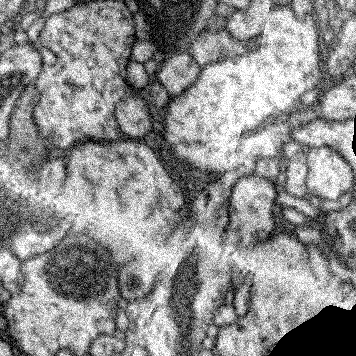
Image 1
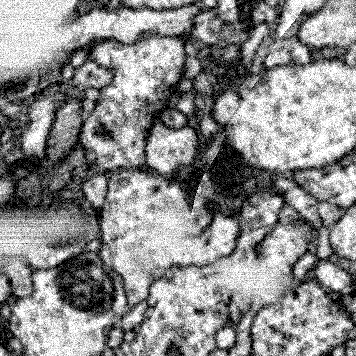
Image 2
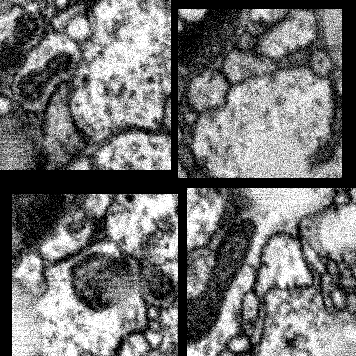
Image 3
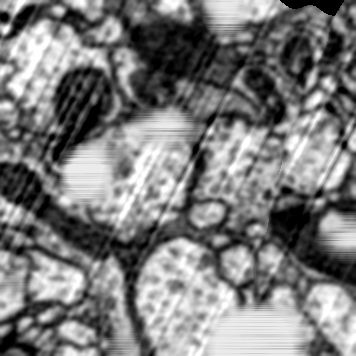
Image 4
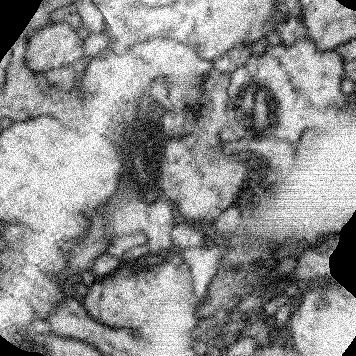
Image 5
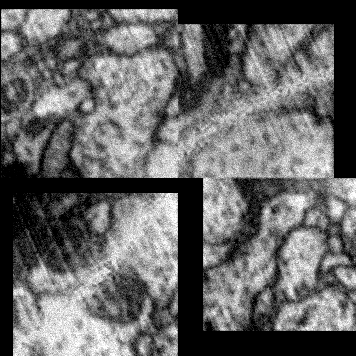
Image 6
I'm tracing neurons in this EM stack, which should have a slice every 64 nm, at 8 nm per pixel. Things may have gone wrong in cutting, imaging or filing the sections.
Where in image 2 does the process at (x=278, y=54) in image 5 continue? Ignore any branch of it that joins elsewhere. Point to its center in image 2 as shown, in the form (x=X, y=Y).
(x=67, y=322)

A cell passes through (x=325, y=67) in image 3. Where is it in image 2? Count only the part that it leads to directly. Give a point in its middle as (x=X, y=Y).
(x=355, y=56)

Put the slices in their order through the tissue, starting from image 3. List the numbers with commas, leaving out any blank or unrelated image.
3, 4, 1, 6, 2, 5

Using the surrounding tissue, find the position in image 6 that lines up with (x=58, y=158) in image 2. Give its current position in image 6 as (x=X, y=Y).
(x=53, y=173)

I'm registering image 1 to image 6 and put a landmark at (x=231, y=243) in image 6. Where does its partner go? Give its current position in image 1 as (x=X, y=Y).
(x=168, y=240)

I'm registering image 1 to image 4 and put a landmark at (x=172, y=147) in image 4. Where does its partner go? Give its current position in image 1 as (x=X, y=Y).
(x=77, y=171)

